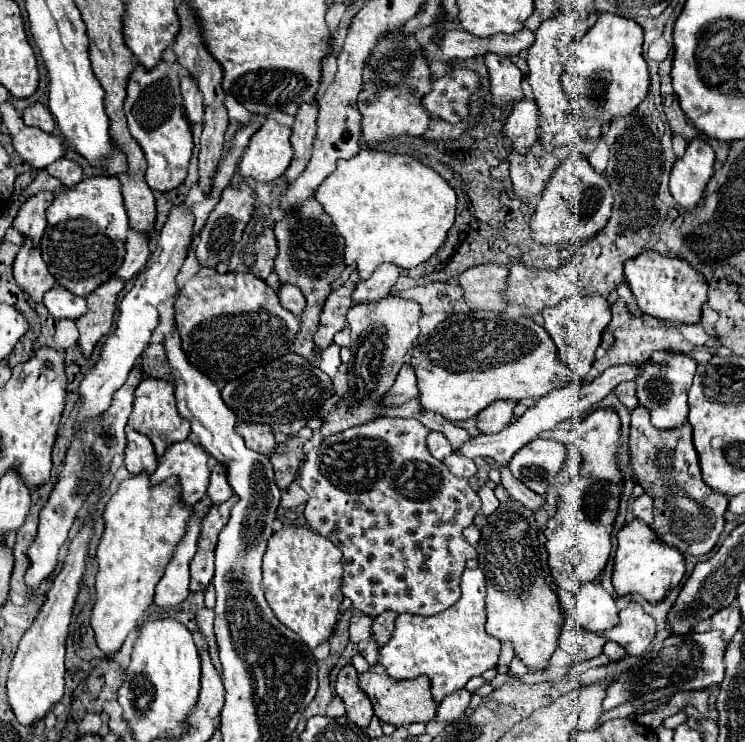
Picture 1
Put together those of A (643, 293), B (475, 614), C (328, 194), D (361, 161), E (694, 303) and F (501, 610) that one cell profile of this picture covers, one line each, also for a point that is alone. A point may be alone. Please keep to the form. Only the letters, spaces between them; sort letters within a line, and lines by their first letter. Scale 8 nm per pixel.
A E
B
C D
F

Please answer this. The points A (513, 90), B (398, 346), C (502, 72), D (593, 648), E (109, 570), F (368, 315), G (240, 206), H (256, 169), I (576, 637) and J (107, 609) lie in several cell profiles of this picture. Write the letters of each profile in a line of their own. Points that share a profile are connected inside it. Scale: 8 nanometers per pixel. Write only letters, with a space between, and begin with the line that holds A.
A C
B F
D I
E J
G
H

